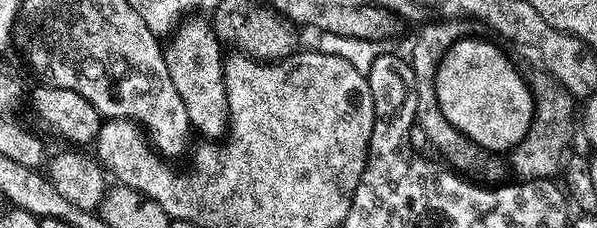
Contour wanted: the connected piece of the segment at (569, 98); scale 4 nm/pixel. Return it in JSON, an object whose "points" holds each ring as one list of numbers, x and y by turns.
{"points":[[540,62,523,67,525,84,533,94,533,120,519,145,511,152,511,169,521,181,531,179,556,180,571,154,573,143,573,114,578,114,575,98]]}

